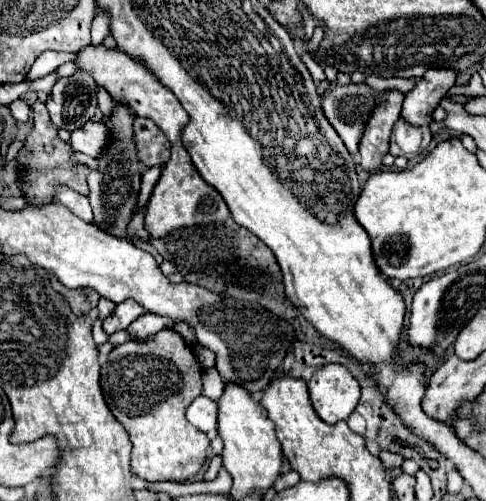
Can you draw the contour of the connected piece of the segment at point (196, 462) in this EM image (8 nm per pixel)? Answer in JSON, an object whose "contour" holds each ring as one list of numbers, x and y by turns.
{"contour":[[165,329,155,335,153,341,149,343,137,343,137,341,127,341,119,347,115,347,107,361,101,367,101,389,103,397,115,415,115,419,125,427,125,431,131,437,133,443,133,453,131,453,131,471,139,475,145,481,189,481,193,479,199,469,203,467,207,459,207,449,209,449,209,437,193,427,187,417,185,409,189,403,201,395,203,391,203,369,191,349,183,341,183,337,173,331]]}

